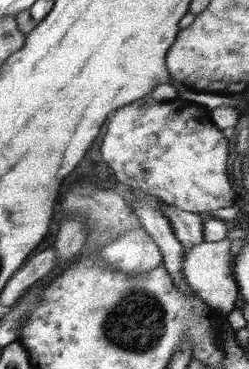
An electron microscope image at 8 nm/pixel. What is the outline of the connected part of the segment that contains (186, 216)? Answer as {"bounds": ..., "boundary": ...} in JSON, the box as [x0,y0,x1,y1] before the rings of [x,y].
{"bounds":[165,205,204,249],"boundary":[[[167,205],[165,208],[165,216],[172,224],[175,236],[184,246],[184,249],[194,249],[204,241],[204,220],[198,213],[187,212]]]}

